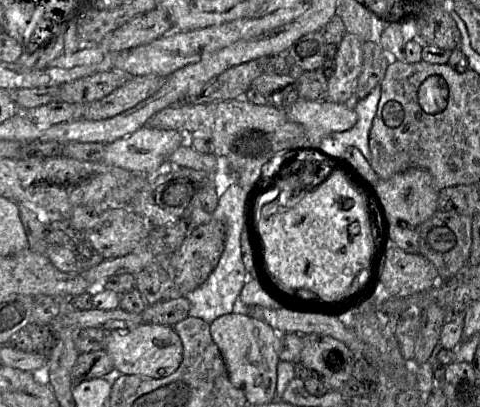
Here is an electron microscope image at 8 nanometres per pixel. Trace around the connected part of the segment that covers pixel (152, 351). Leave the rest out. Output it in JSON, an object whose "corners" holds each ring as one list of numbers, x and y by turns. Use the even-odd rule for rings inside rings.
{"corners":[[142,323,133,329,107,331,105,350,110,355,115,373,154,379,174,373,183,358,183,345,173,326]]}

